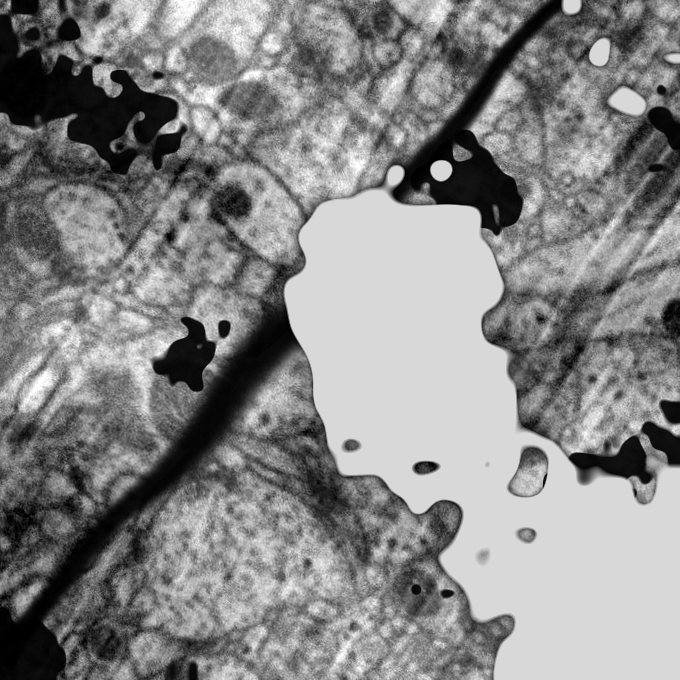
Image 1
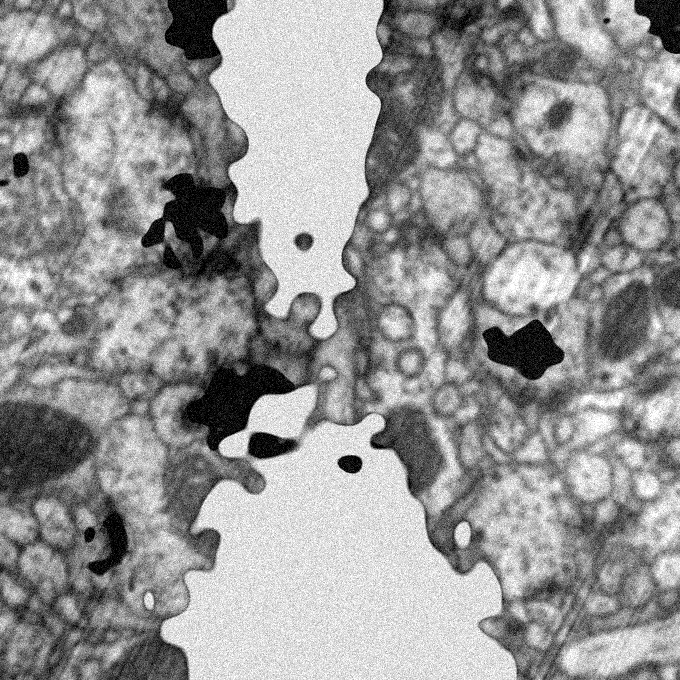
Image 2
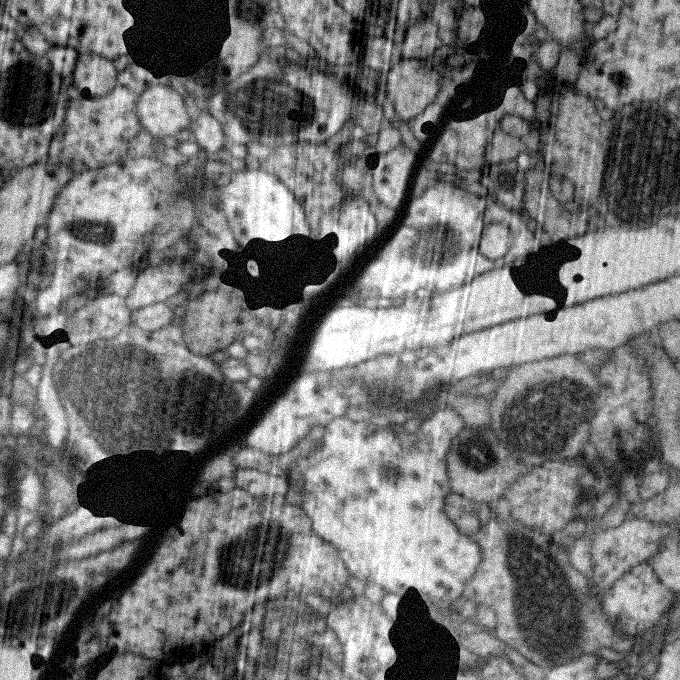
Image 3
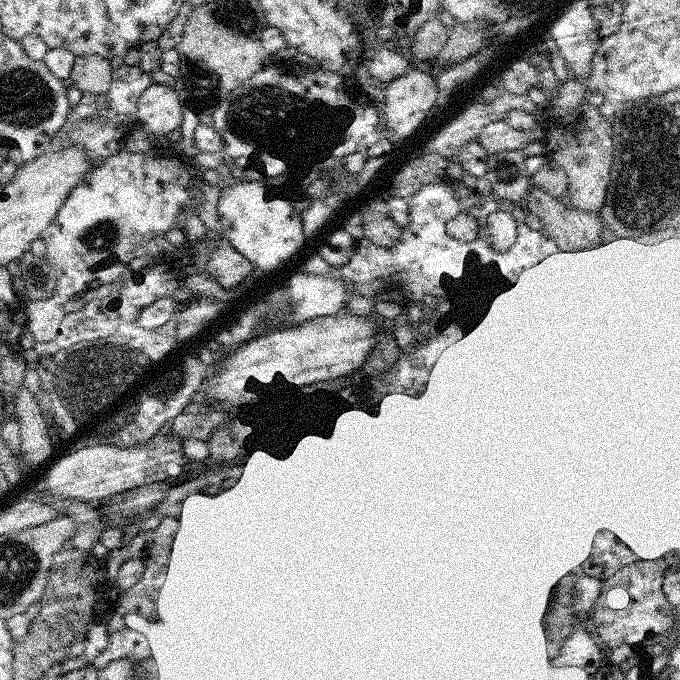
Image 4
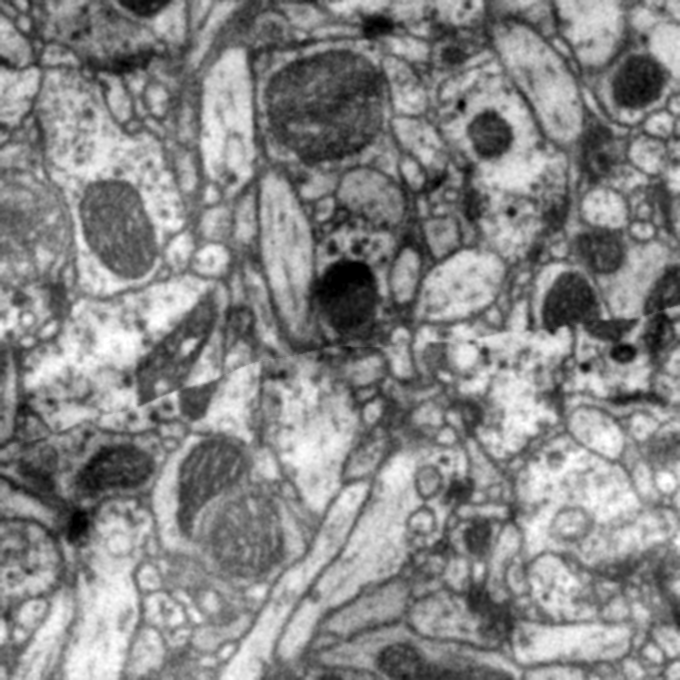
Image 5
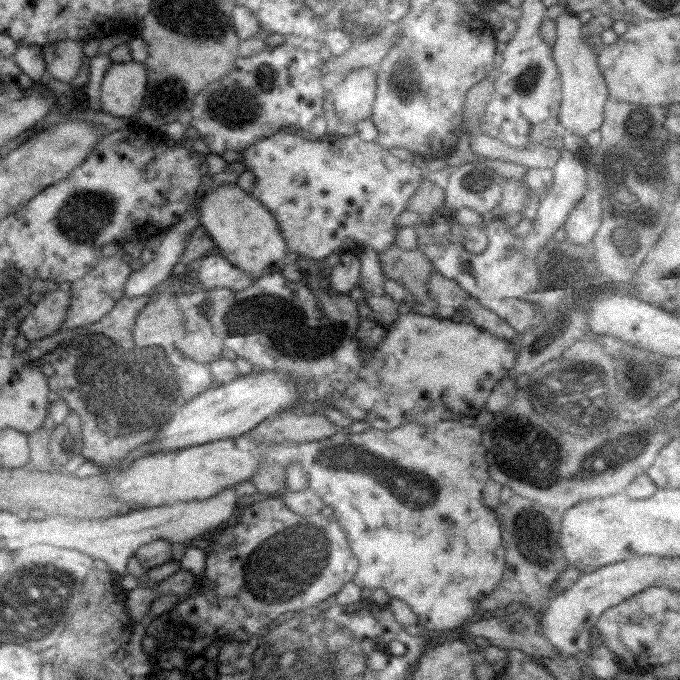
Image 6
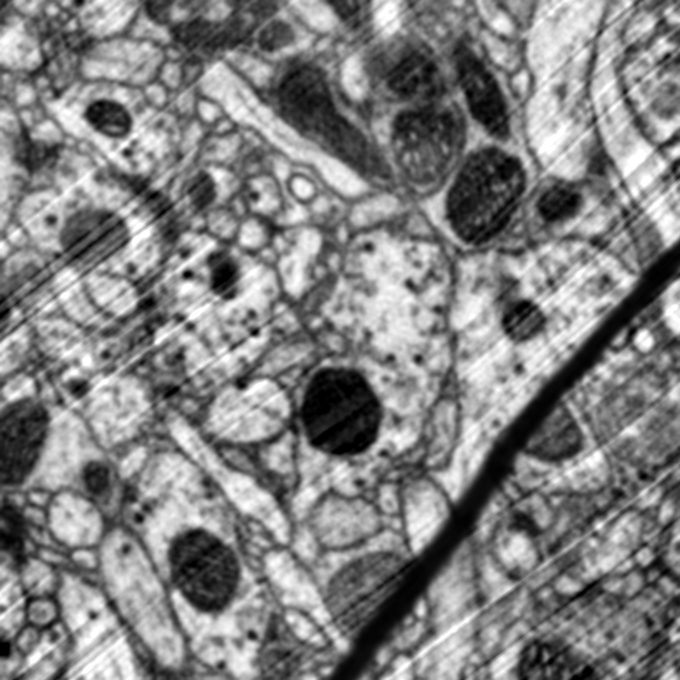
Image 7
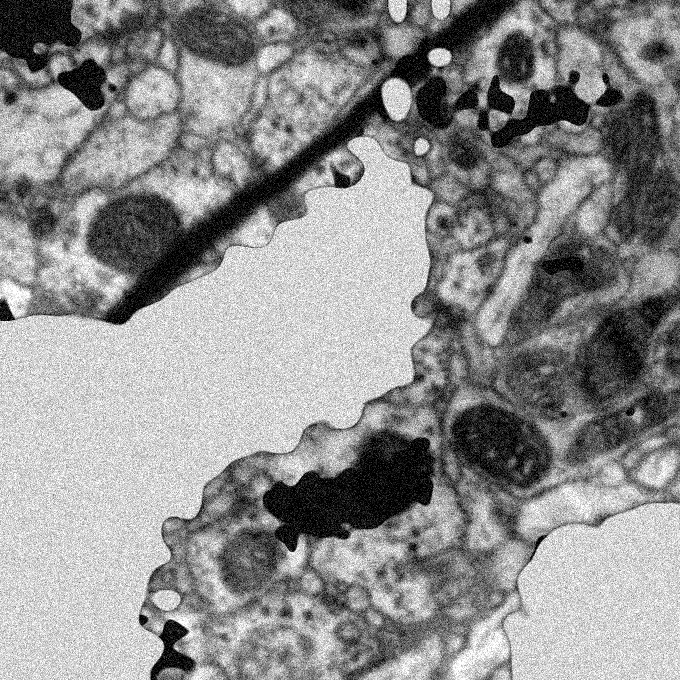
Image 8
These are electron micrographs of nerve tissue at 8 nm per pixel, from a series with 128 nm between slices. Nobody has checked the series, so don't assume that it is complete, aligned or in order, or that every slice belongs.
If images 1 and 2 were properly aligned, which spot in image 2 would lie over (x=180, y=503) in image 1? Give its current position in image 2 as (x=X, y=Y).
(x=187, y=167)

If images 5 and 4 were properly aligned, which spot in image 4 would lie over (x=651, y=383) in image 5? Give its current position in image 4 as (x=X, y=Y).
(x=339, y=64)

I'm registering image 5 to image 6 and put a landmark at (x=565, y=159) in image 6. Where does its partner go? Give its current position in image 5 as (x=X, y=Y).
(x=485, y=613)

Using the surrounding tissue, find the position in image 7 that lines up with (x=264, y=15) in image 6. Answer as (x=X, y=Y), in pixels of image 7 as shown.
(x=15, y=369)

